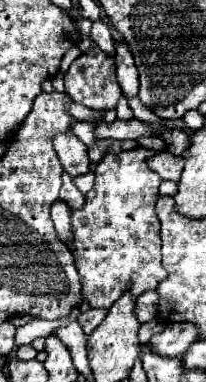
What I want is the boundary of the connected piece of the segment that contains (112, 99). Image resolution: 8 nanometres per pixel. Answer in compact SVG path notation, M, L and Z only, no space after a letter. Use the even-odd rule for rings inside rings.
M99 48L83 52L65 72L65 92L87 108L113 110L123 96L113 58Z

